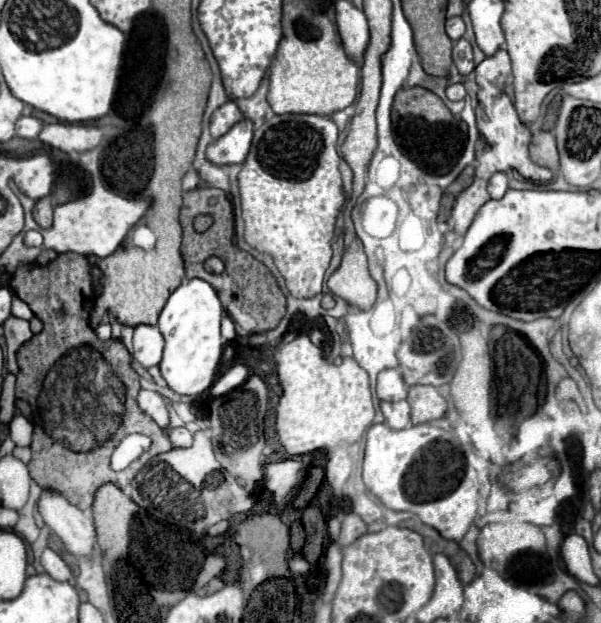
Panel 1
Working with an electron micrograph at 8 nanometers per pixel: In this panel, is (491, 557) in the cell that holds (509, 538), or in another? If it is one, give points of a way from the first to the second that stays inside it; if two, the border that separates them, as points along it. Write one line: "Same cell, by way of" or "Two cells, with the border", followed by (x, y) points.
Same cell, by way of (488, 550)

